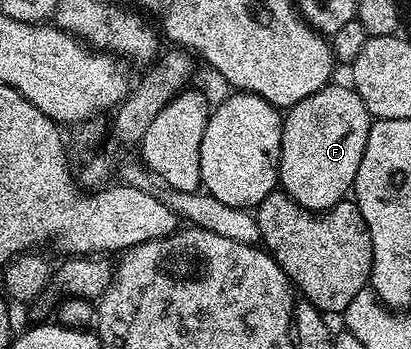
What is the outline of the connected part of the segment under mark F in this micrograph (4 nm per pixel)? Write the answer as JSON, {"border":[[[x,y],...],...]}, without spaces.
{"border":[[[328,84],[289,107],[282,124],[282,155],[278,161],[281,189],[292,201],[315,212],[331,210],[351,193],[372,129],[364,100],[349,85],[334,85]]]}

